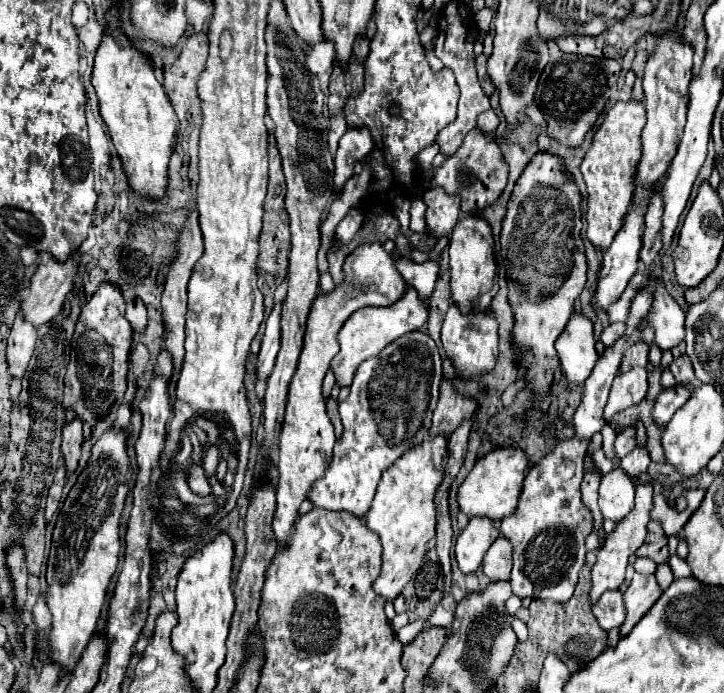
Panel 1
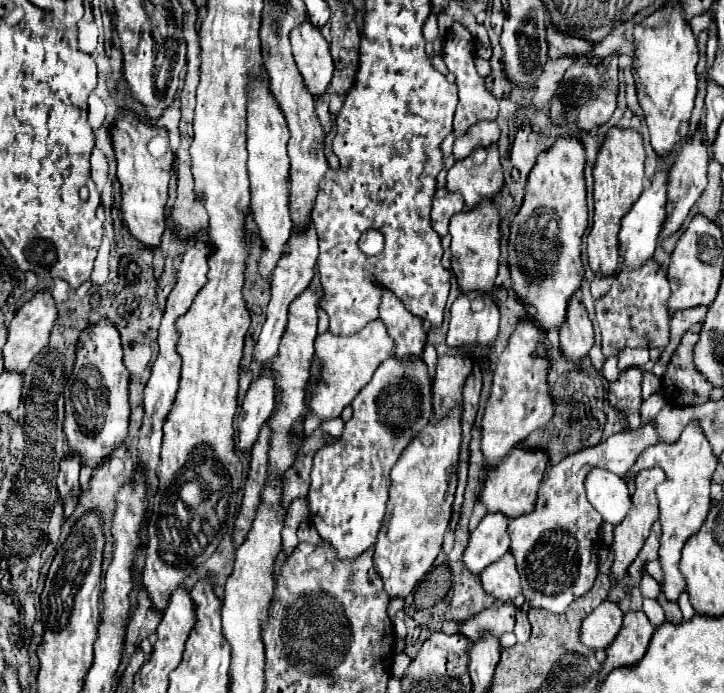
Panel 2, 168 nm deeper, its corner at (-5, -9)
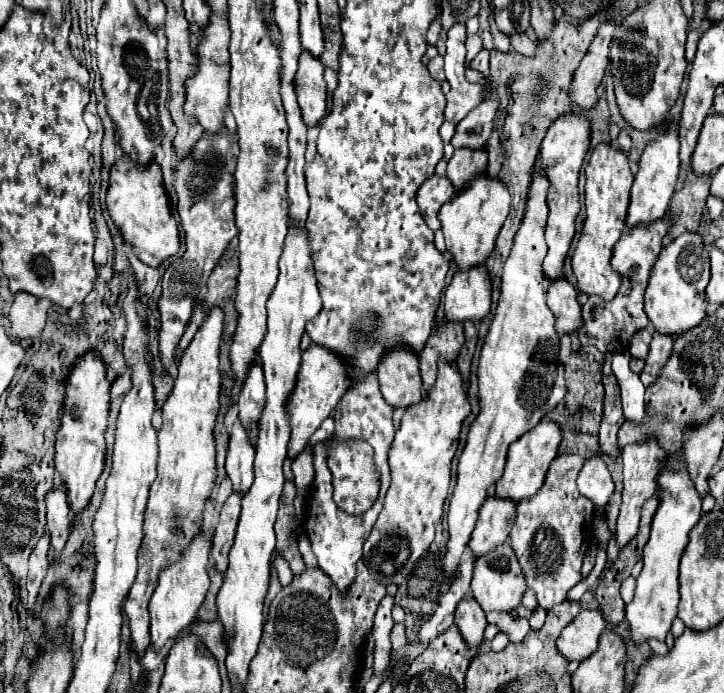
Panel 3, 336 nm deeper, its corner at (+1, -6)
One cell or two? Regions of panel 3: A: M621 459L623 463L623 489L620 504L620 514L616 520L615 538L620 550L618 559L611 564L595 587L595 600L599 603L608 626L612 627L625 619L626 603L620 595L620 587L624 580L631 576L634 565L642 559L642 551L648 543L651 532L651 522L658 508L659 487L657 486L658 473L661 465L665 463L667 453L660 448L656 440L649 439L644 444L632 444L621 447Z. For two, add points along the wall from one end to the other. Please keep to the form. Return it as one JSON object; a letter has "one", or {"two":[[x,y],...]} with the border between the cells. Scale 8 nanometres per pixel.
{"A":{"two":[[657,492],[641,508],[636,535],[620,550]]}}

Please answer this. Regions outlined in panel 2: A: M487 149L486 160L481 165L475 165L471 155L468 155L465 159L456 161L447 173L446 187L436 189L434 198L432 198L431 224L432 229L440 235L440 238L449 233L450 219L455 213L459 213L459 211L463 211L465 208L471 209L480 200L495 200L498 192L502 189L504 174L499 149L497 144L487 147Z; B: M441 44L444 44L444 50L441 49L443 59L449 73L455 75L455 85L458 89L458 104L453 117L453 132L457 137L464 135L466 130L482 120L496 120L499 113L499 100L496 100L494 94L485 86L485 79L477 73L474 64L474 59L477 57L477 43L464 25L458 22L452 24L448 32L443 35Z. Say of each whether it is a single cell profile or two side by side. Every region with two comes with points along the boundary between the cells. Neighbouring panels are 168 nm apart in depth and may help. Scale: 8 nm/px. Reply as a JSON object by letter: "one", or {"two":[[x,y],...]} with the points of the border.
{"A":{"two":[[445,188],[450,191],[458,191],[465,207]]},"B":"one"}

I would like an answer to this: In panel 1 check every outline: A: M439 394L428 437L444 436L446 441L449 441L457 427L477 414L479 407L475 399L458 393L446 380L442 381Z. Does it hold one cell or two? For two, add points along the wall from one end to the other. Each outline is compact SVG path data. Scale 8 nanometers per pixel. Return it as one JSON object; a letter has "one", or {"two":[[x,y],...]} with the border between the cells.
{"A":"one"}

